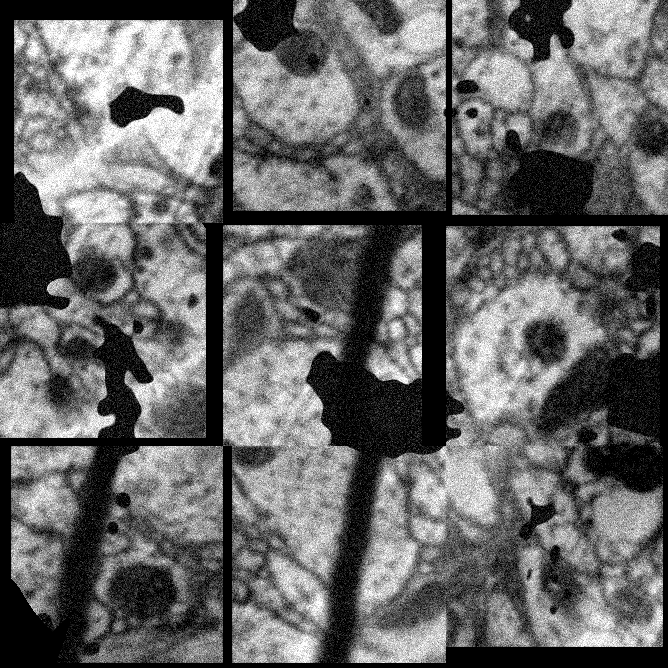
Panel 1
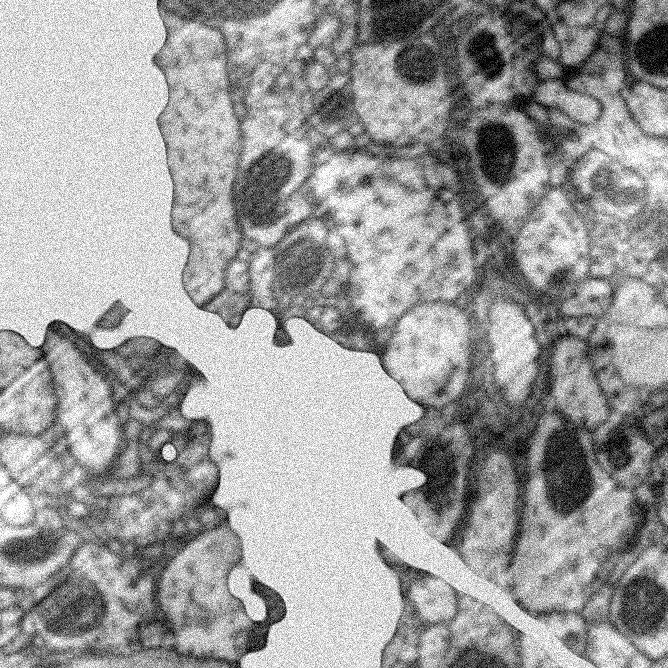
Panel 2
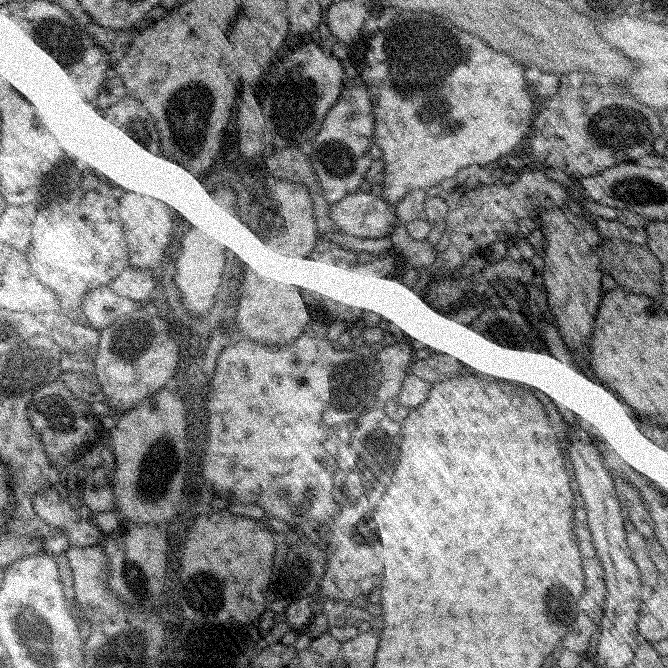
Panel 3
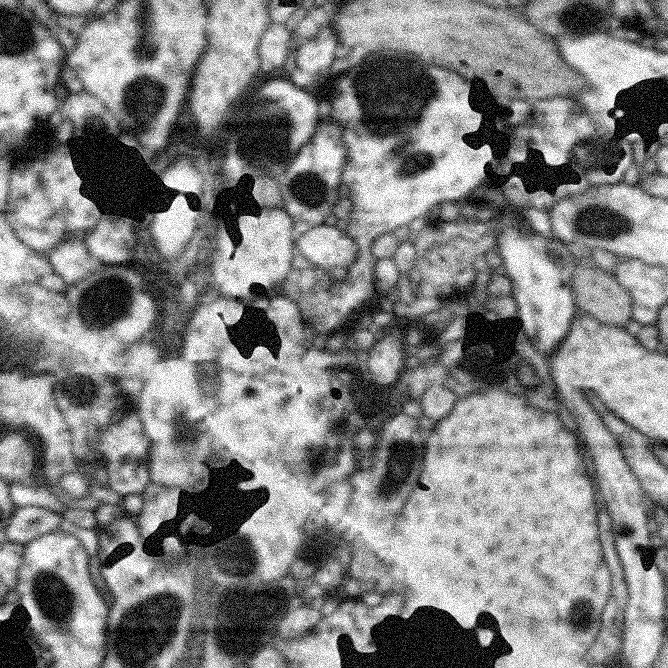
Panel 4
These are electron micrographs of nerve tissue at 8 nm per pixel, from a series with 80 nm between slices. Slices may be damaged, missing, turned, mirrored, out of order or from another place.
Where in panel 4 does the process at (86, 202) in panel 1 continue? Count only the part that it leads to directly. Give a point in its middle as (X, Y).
(328, 246)

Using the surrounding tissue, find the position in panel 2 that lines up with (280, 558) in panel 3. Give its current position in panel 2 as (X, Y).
(352, 122)

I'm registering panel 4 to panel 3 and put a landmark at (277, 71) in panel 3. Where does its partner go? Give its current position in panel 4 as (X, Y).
(244, 111)

